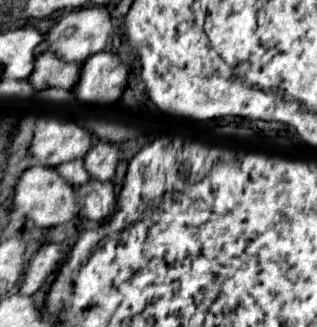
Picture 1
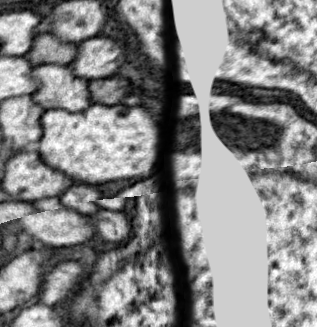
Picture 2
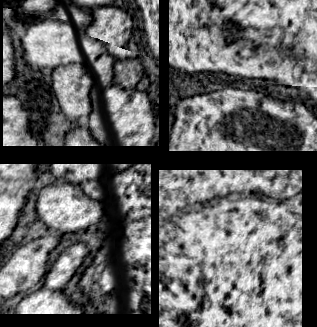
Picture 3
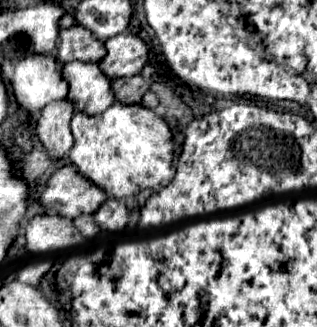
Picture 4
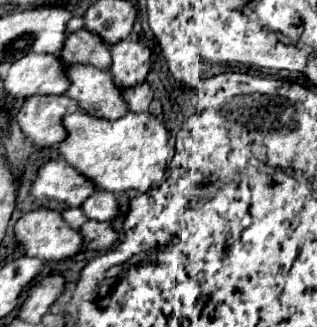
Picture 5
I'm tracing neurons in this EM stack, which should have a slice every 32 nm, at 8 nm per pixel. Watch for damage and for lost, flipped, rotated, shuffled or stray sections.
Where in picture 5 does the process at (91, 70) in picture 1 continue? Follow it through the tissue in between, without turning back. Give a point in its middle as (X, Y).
(132, 62)

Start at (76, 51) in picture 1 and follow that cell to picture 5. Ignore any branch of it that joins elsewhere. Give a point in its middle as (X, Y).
(114, 19)

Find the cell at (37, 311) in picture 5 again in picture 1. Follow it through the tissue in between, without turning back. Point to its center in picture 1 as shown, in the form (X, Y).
(42, 262)

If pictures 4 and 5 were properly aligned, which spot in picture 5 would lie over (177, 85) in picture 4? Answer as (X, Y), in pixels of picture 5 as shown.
(172, 89)

